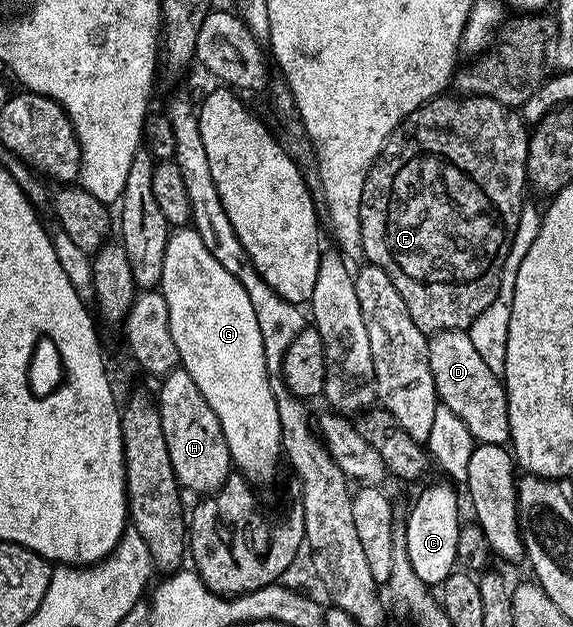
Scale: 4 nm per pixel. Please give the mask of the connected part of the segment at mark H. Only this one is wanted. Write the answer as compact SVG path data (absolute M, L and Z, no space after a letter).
M175 369L161 383L162 388L156 391L156 402L179 488L195 491L198 497L213 495L232 473L230 450L228 441L224 441L224 429L220 429L220 417L212 413L212 405L204 401L204 393L196 389L196 381L192 381L186 371Z

